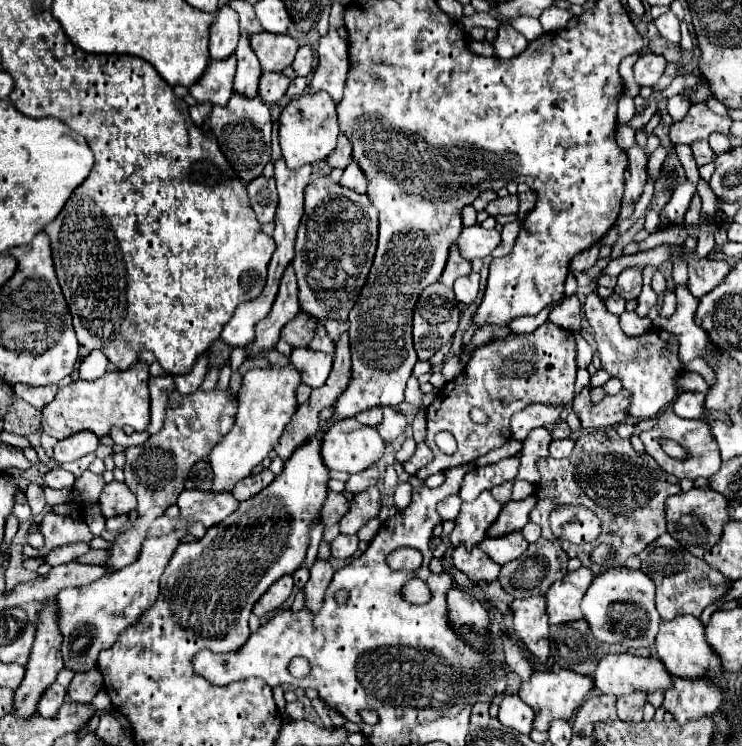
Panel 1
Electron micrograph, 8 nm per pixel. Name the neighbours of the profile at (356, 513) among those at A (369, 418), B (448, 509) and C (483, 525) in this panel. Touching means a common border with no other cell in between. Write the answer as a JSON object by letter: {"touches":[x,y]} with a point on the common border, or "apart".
{"A":"apart","B":"apart","C":"apart"}

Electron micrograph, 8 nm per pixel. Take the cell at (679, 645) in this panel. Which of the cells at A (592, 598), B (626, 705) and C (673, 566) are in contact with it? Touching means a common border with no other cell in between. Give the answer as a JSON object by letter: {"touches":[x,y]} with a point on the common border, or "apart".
{"A":{"touches":[656,635]},"B":"apart","C":{"touches":[680,615]}}

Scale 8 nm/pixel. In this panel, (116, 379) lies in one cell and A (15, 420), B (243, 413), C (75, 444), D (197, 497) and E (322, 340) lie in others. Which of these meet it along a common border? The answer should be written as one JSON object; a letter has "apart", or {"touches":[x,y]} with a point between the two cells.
{"A":{"touches":[40,419]},"B":"apart","C":{"touches":[80,431]},"D":"apart","E":"apart"}

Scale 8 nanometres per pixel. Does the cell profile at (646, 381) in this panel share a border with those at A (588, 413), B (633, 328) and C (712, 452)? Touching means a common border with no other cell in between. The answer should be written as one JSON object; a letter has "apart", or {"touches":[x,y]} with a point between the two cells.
{"A":{"touches":[630,399]},"B":{"touches":[628,335]},"C":{"touches":[663,408]}}

